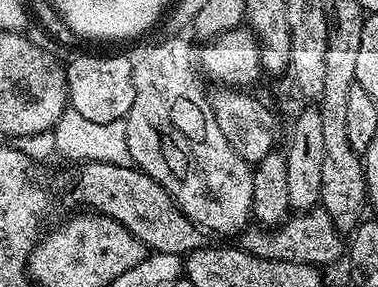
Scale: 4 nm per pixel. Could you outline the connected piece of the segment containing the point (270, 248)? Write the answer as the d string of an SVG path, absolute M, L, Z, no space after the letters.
M322 207L311 208L309 212L291 215L281 226L267 228L250 226L241 233L240 247L243 252L251 252L265 260L283 260L284 262L300 262L301 264L334 264L344 256L344 236L337 226L328 218Z

